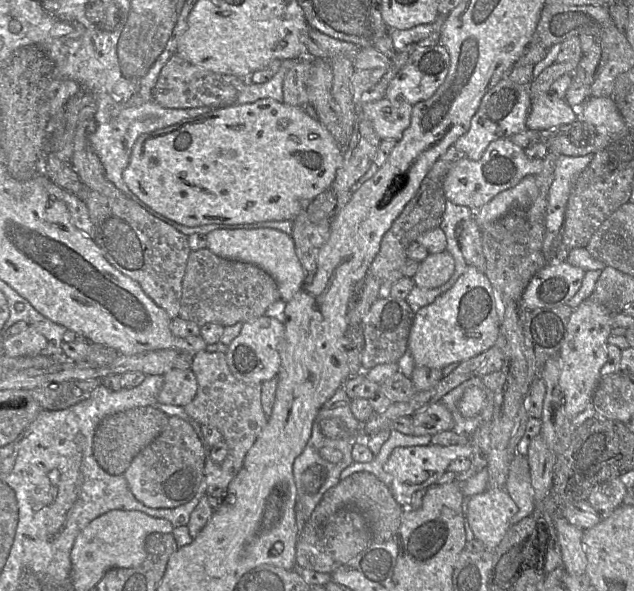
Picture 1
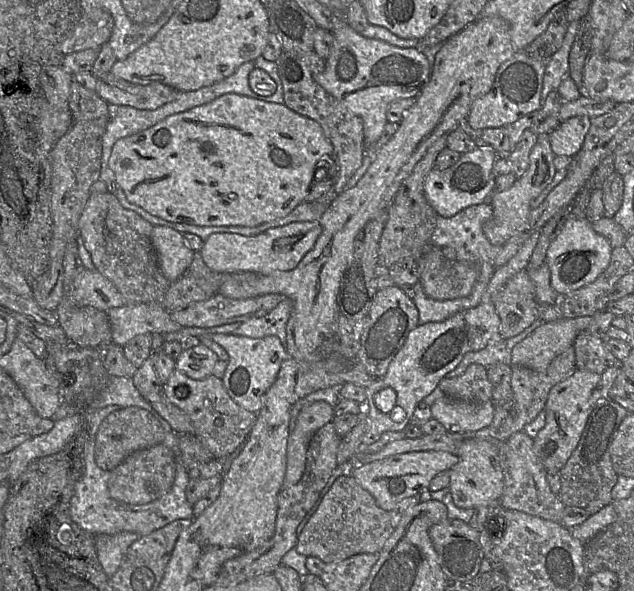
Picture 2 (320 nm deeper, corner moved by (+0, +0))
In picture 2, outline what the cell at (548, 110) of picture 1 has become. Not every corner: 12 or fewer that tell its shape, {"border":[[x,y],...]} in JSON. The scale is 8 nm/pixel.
{"border":[[575,116],[549,133],[556,156],[573,157],[591,118]]}

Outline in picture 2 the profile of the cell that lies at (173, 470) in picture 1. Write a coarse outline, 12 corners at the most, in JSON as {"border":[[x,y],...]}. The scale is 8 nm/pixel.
{"border":[[138,450],[111,471],[114,500],[147,504],[174,483],[173,451]]}

